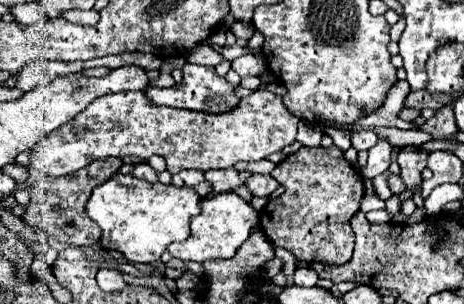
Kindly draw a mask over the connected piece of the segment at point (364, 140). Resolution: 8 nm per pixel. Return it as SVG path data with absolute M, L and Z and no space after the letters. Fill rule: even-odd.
M354 130L352 132L352 146L356 150L370 150L376 144L378 136L372 130Z

